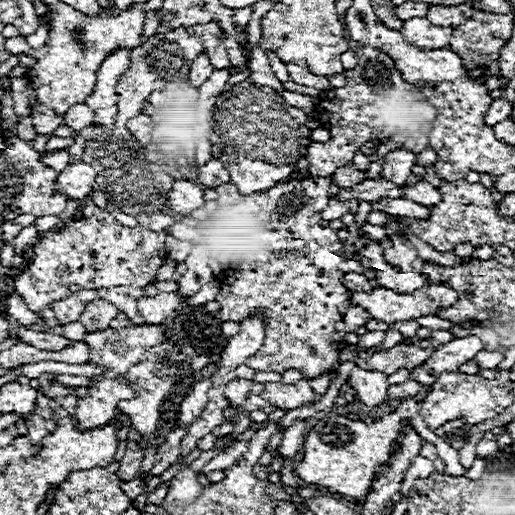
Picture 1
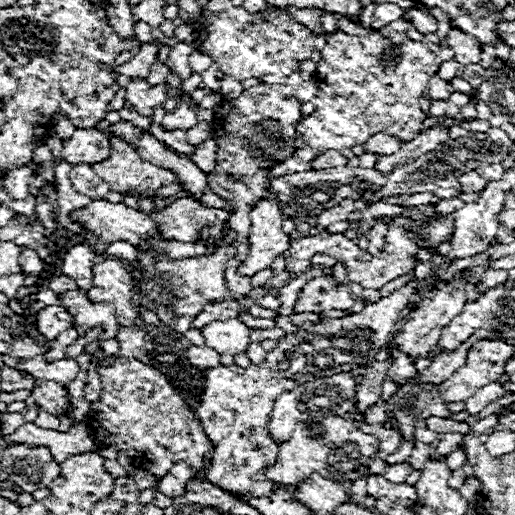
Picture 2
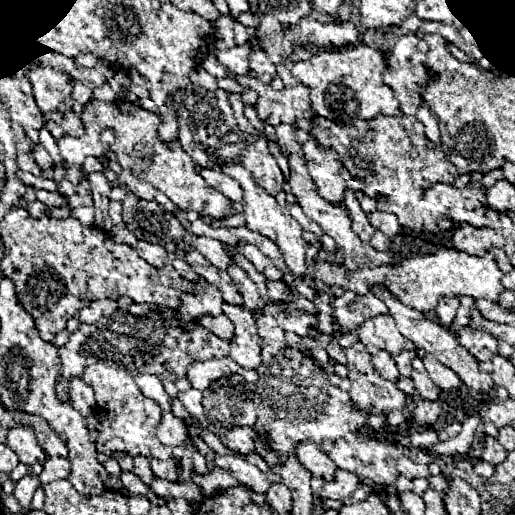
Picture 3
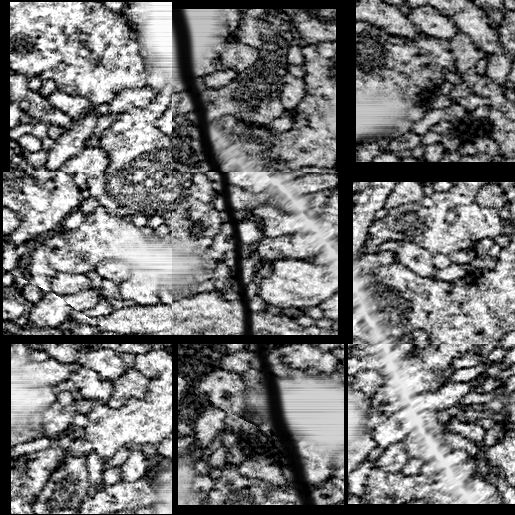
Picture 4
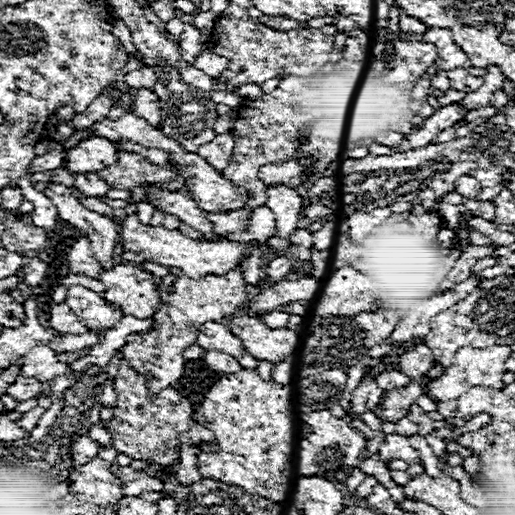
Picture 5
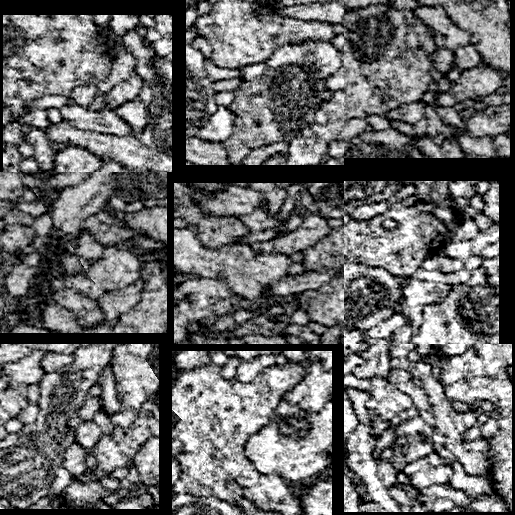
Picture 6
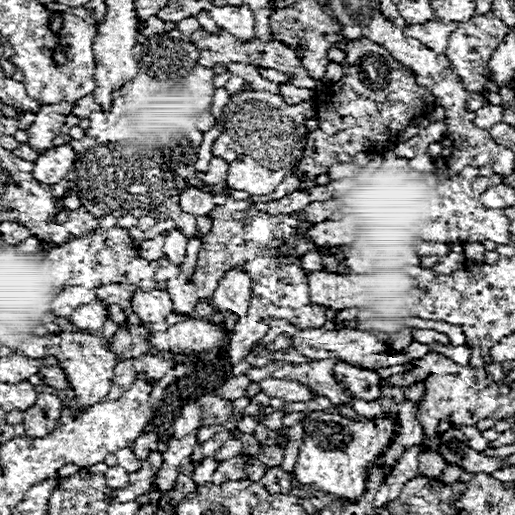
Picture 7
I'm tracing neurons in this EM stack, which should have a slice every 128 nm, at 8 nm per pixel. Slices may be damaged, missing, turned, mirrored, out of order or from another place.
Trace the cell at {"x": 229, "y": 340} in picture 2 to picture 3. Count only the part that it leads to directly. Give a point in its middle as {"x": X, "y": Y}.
{"x": 331, "y": 184}

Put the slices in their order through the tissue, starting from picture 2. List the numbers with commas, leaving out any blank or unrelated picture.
2, 5, 6, 3, 4, 7, 1

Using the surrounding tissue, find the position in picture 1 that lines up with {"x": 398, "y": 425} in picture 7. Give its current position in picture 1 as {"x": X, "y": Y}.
{"x": 400, "y": 424}

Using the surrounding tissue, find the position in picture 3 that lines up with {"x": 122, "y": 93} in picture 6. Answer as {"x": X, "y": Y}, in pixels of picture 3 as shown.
{"x": 227, "y": 469}

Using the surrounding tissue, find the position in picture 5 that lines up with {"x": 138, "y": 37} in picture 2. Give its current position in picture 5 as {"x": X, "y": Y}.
{"x": 147, "y": 38}

